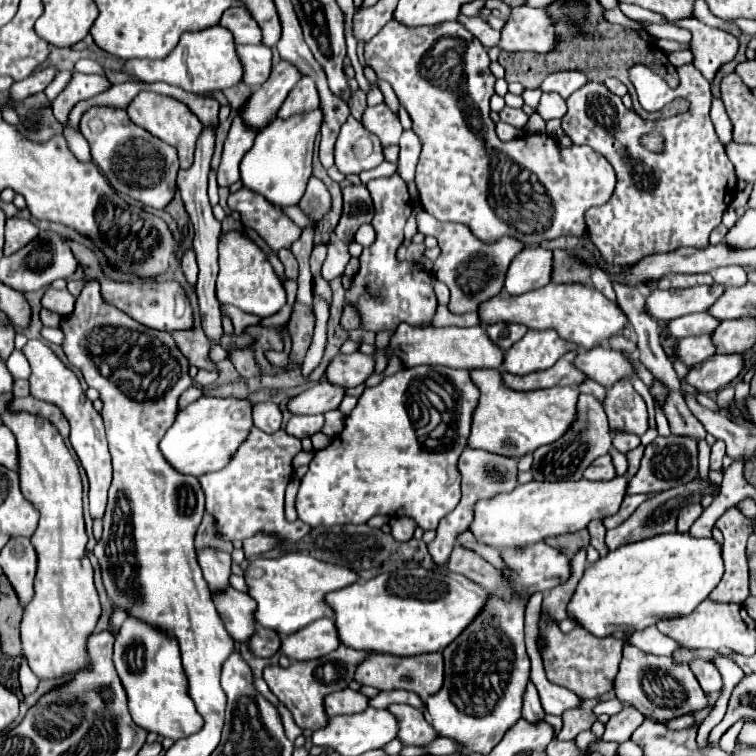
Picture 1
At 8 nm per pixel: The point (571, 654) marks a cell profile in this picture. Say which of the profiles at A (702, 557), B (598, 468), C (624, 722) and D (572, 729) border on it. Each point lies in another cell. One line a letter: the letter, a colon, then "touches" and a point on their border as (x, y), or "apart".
A: touches (593, 633)
B: apart
C: apart
D: touches (597, 696)

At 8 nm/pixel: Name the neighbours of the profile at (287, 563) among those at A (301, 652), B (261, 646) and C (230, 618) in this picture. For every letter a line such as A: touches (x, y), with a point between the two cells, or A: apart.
A: touches (307, 625)
B: touches (270, 628)
C: touches (256, 607)

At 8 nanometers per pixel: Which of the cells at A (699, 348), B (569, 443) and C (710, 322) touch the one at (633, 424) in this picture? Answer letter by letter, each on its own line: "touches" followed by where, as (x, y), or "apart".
A: apart
B: touches (607, 417)
C: apart

